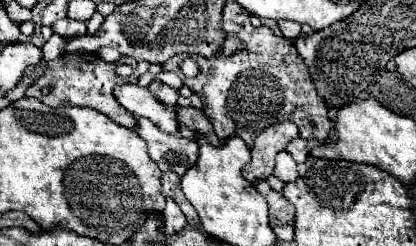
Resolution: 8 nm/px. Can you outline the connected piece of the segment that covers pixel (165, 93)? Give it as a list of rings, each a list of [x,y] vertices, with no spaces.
[[[154,80],[148,89],[165,105],[175,105],[177,103],[179,93],[160,80]]]

